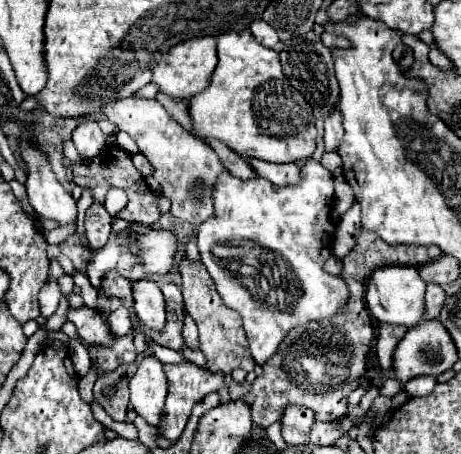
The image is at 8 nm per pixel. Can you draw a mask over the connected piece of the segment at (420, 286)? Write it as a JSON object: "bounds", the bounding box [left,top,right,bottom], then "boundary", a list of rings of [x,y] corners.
{"bounds":[366,266,426,326],"boundary":[[[384,266],[370,274],[366,282],[366,308],[378,322],[394,322],[404,326],[416,326],[422,320],[422,298],[426,284],[414,266]]]}

